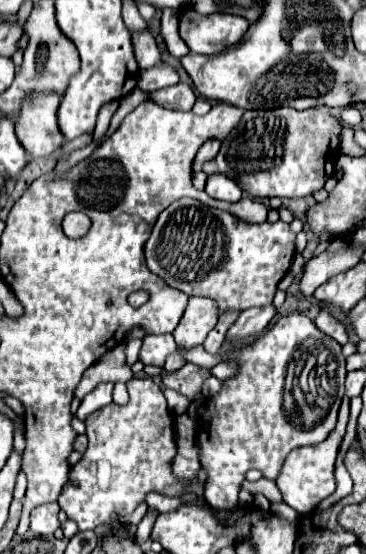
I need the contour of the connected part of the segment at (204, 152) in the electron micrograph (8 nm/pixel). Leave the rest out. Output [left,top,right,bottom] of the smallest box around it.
[193,140,219,172]

